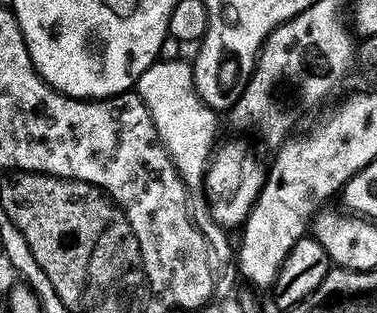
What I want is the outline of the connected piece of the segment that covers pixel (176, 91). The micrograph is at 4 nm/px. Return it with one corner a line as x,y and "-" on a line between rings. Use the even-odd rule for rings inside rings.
156,61
138,82
136,93
145,101
147,109
152,113
153,123
162,144
165,145
185,183
190,194
194,224
207,243
212,245
213,262
218,265
228,262
231,264
234,259
233,246
230,247
227,239
229,236
225,230
215,223
205,191
206,174
217,144
216,135
220,119
199,96
193,66
189,62
186,64
180,61

